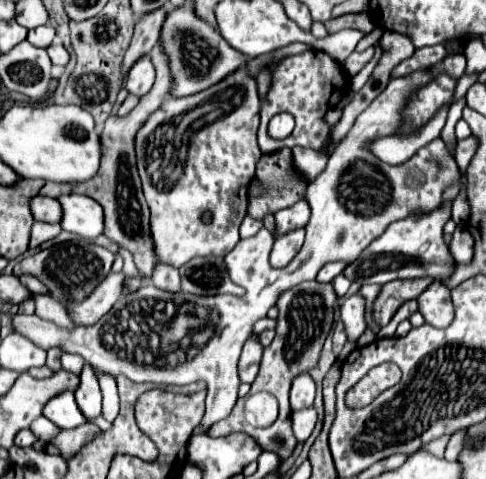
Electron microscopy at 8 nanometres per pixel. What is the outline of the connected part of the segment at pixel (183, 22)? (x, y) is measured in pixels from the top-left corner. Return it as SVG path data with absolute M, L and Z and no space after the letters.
M193 1L185 3L181 7L169 9L167 19L161 27L159 43L163 45L163 51L169 57L169 69L171 69L171 77L173 77L169 95L173 95L173 97L187 97L187 95L201 93L201 91L217 85L219 81L223 81L227 75L235 73L249 61L249 57L235 51L211 23L207 23L195 15Z

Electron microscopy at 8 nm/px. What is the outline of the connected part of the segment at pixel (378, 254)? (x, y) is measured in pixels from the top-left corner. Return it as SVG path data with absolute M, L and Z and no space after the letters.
M441 205L437 207L437 211L421 215L421 219L403 219L391 223L377 241L373 241L365 251L361 251L361 255L353 263L345 267L343 275L359 285L367 283L385 285L395 279L417 279L417 277L441 279L441 275L447 275L455 265L449 247L443 241L443 225L449 219L451 219L451 207Z

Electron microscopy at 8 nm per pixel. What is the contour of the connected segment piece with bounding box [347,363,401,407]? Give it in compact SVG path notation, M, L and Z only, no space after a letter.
M381 363L373 367L353 389L347 391L349 407L365 407L385 389L401 381L401 369L395 363Z

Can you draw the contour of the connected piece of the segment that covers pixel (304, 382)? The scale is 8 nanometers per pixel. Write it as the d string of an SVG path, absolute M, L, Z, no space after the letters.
M301 373L291 383L291 409L305 409L311 407L315 399L315 383L307 373Z

